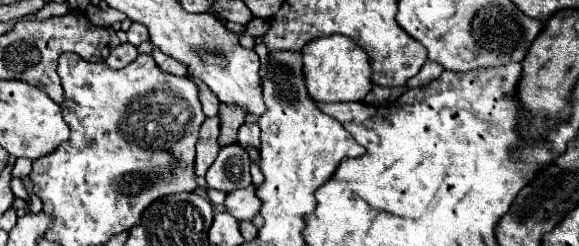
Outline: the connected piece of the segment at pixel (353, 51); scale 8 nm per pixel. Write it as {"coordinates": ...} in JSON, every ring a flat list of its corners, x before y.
{"coordinates":[[328,36,316,38,302,48,304,76,308,82,308,92,316,102,362,102,372,90,372,62,364,50,348,40,348,36]]}

